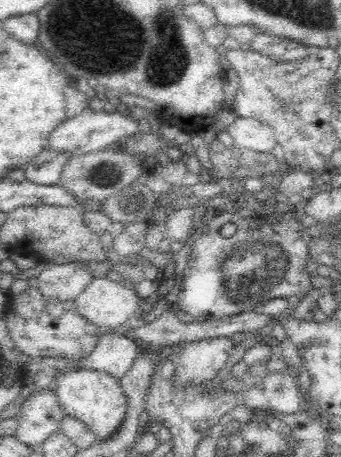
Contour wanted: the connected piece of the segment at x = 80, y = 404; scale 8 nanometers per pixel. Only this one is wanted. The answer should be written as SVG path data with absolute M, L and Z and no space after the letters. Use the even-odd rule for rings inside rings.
M77 369L58 372L53 375L52 391L57 395L57 403L65 416L83 422L99 441L114 436L123 423L123 414L127 412L125 395L121 391L120 382L103 371Z

